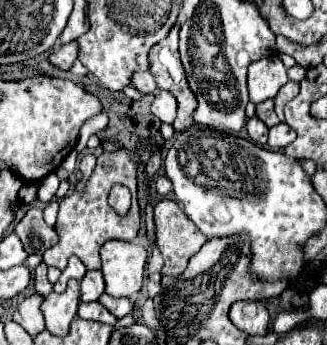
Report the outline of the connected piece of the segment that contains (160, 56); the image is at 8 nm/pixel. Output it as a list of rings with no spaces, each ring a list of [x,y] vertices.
[[[176,25],[164,41],[160,41],[152,47],[150,71],[156,73],[158,87],[170,91],[176,97],[178,113],[176,113],[176,121],[172,123],[172,127],[176,131],[184,131],[194,125],[192,111],[196,109],[196,97],[192,97],[192,91],[188,89],[188,83],[184,77],[184,69],[180,65],[178,31],[180,31],[180,27]]]

